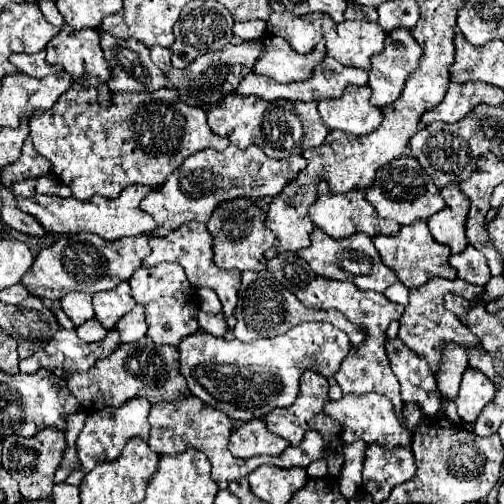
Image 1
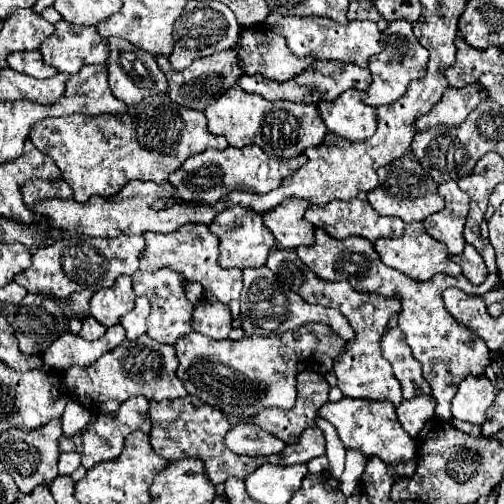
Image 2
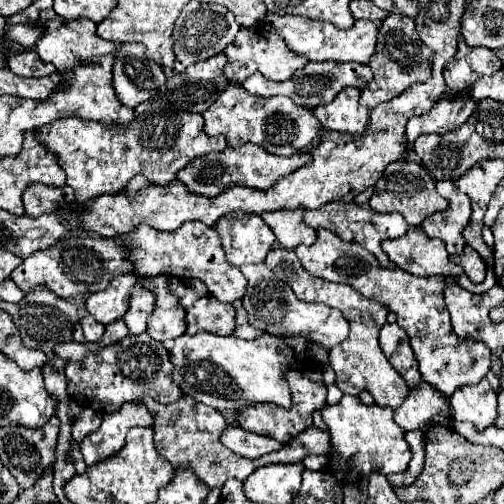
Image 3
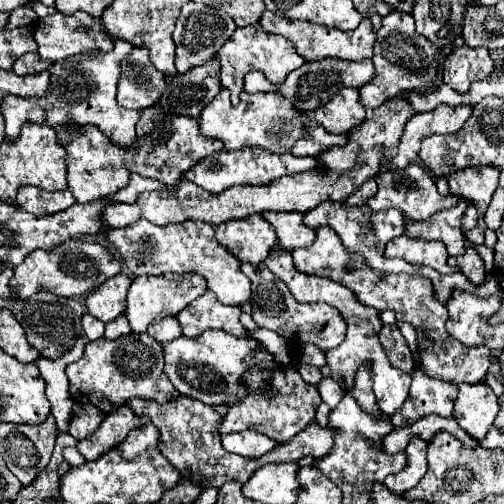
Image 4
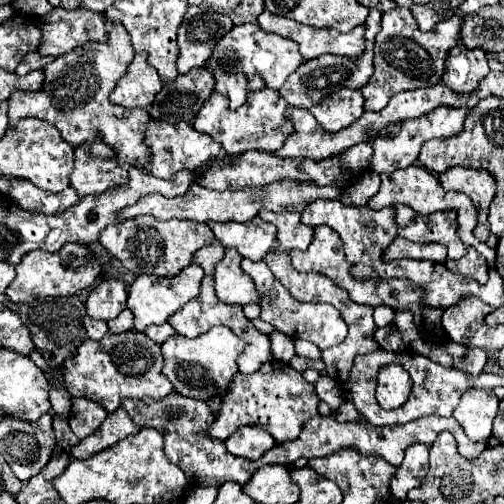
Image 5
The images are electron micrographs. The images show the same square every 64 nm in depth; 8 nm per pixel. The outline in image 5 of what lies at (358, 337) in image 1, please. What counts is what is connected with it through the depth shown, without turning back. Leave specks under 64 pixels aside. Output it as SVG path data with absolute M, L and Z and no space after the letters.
M242 260L242 270L254 280L256 290L260 292L260 320L272 324L278 332L290 336L292 340L310 340L320 350L340 344L346 338L346 322L342 320L340 312L328 304L304 304L292 298L292 294L274 278L266 262L250 262Z

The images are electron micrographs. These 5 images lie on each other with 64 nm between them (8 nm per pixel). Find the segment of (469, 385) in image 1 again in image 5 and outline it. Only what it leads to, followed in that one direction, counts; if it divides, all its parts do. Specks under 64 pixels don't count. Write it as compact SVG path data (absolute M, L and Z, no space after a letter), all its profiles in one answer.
M468 388L454 408L454 418L472 442L486 442L492 434L492 422L498 412L498 398L488 388Z

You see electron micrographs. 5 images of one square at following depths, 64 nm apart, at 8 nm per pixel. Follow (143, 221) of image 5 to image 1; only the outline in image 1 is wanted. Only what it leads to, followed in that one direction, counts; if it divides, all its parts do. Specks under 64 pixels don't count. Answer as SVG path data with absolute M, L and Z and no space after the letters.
M188 222L182 228L168 234L166 238L150 238L150 248L152 248L152 252L144 260L144 266L156 266L160 262L178 262L184 268L190 284L196 288L202 288L202 286L212 288L222 302L224 316L226 318L232 316L236 300L238 300L238 288L240 288L240 276L242 274L238 270L220 270L214 264L214 260L212 260L212 236L206 230L206 224Z

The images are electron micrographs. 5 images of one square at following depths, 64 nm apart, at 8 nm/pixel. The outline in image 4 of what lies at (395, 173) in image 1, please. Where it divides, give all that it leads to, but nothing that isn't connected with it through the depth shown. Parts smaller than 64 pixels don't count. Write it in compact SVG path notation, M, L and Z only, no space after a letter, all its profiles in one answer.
M408 164L402 172L390 172L390 170L384 170L378 178L376 178L376 184L378 184L378 192L368 200L368 206L378 212L378 210L390 210L390 208L396 208L396 210L402 210L402 214L406 214L408 220L428 220L432 214L444 210L444 208L452 208L458 204L458 196L442 196L438 194L436 190L436 182L432 180L432 176L418 164Z

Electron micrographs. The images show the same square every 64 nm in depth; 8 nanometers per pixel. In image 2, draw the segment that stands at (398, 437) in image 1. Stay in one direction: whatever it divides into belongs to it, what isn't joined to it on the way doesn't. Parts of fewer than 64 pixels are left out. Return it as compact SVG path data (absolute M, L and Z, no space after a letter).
M344 396L338 402L326 402L320 408L320 416L336 426L338 436L346 448L356 448L364 452L366 458L378 456L388 464L416 458L416 440L404 432L396 416L396 408L388 400L364 400L364 398Z

